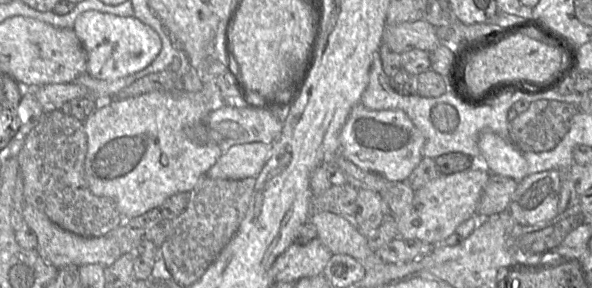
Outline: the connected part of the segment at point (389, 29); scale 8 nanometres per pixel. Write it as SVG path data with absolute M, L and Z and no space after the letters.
M422 19L398 25L388 25L386 22L382 42L398 54L412 49L432 52L441 45L436 27Z

